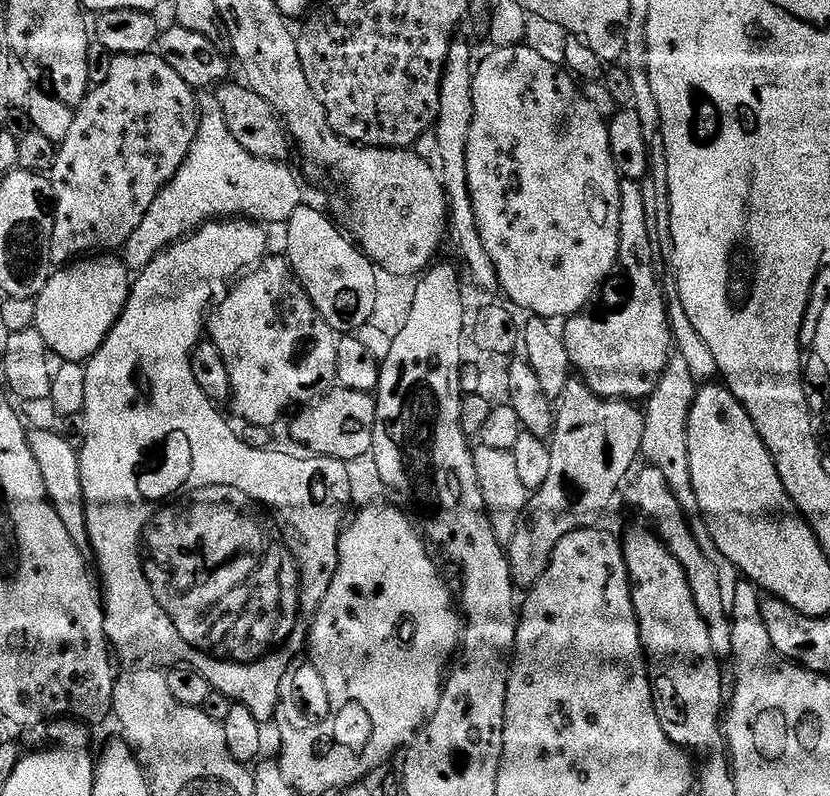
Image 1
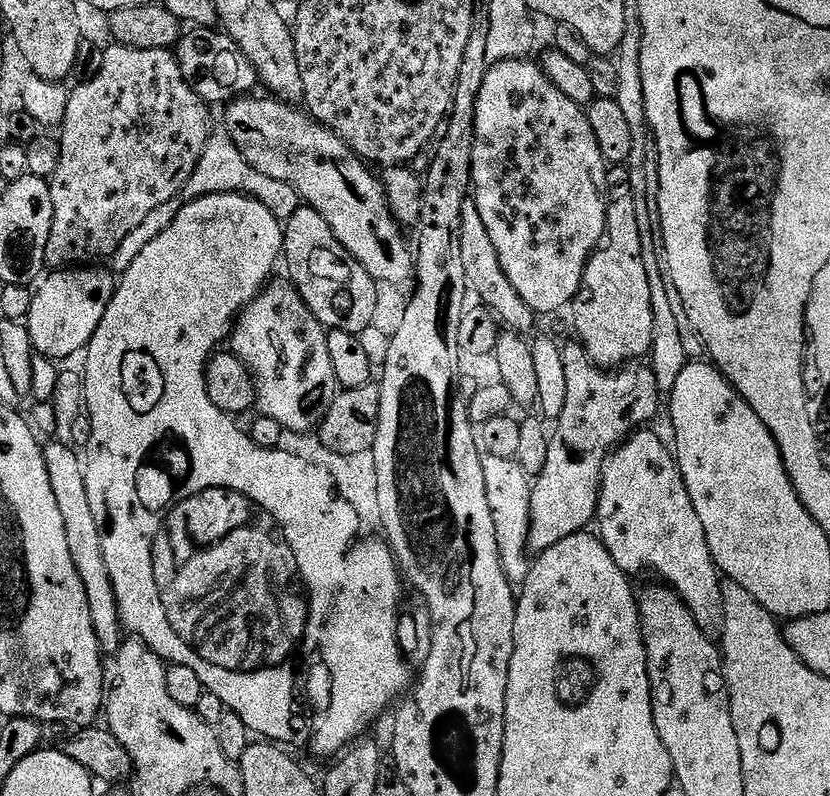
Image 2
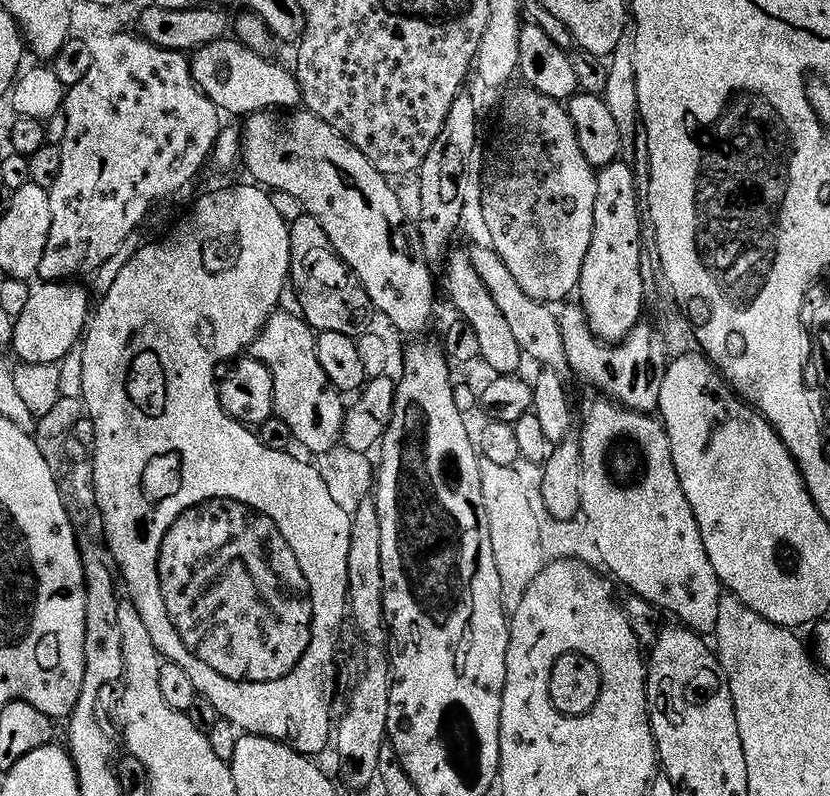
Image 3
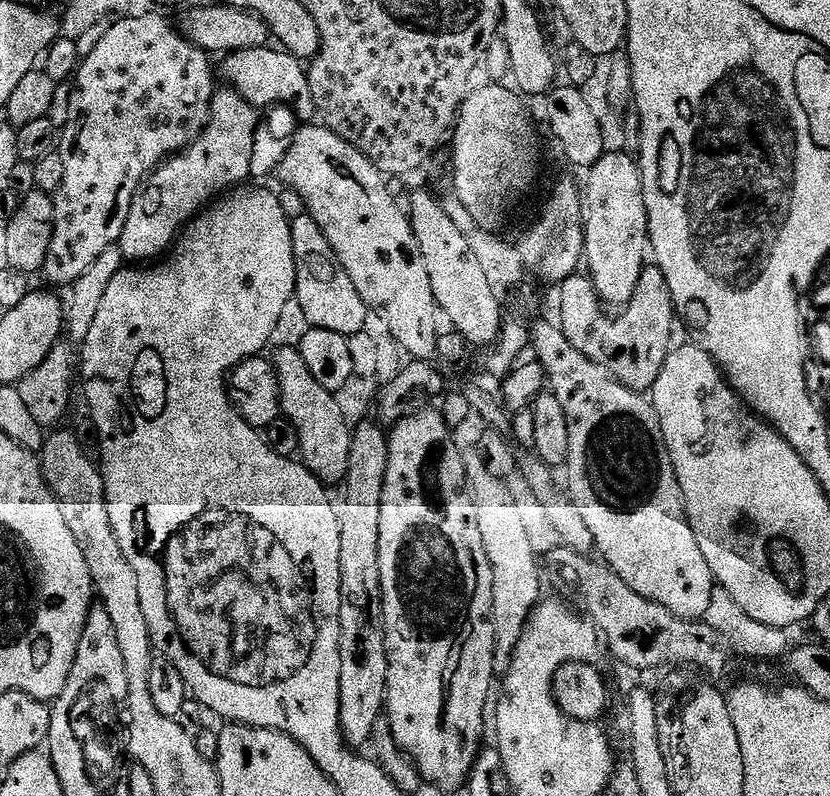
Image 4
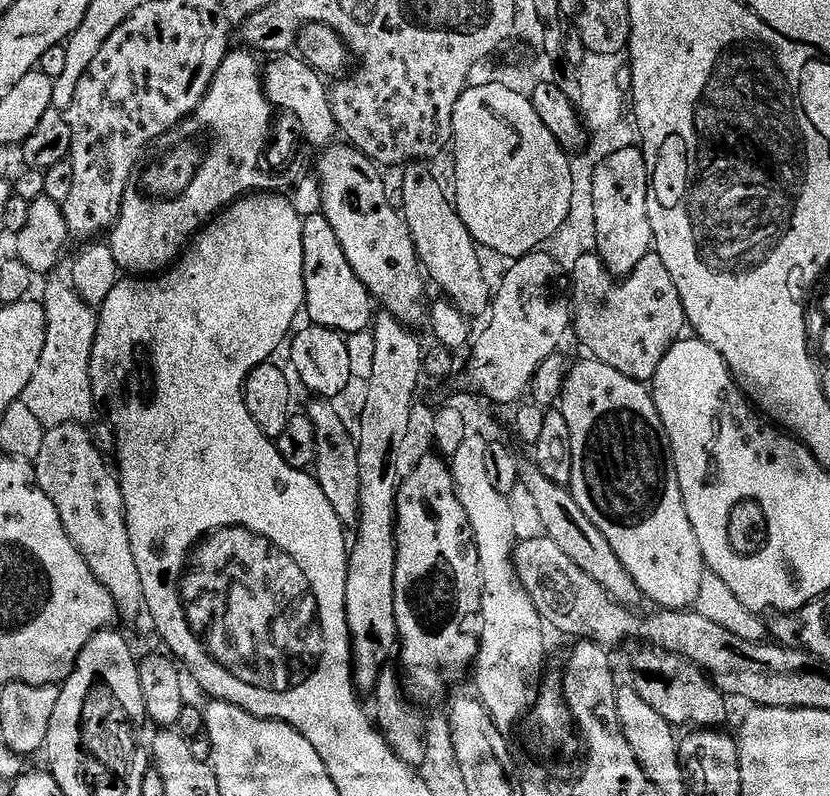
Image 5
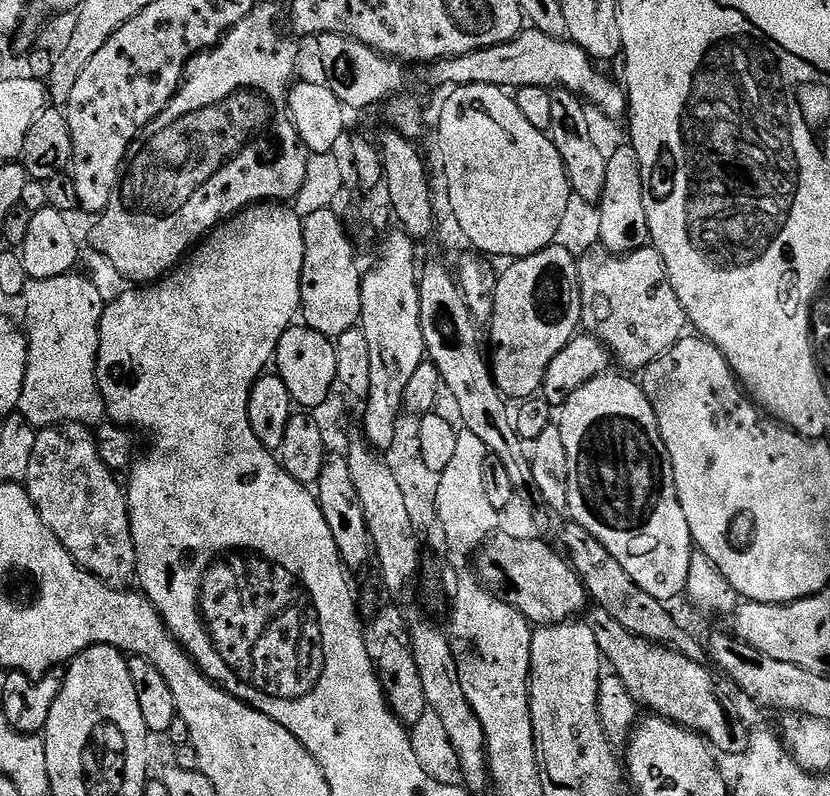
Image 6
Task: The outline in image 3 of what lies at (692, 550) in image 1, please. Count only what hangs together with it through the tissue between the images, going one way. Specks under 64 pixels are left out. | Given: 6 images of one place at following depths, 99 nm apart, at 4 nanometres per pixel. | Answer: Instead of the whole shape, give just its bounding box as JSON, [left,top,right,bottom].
[578,398,722,634]

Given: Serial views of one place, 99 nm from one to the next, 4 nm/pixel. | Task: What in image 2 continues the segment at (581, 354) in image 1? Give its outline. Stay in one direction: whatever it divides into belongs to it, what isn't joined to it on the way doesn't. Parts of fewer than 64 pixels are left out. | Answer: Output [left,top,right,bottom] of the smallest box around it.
[570,167,654,370]

